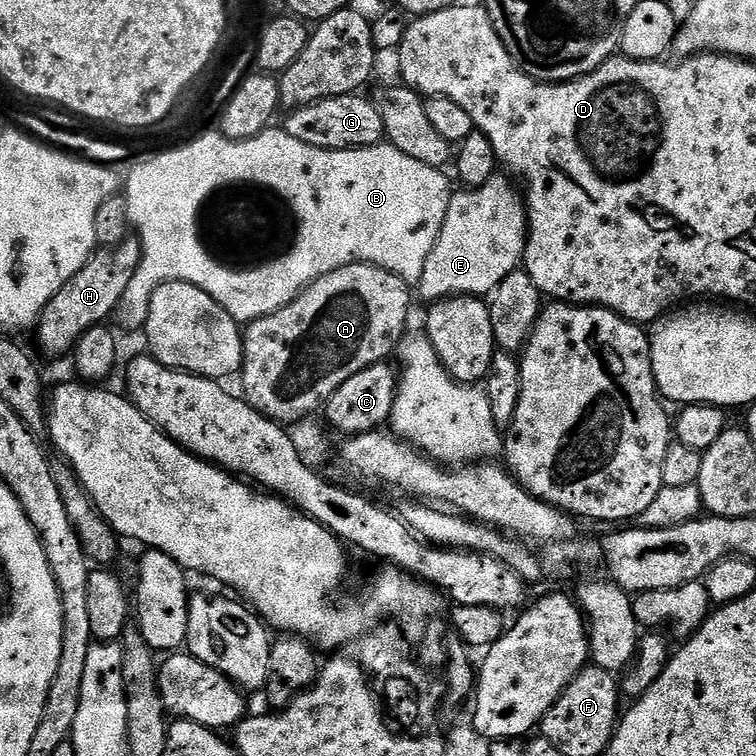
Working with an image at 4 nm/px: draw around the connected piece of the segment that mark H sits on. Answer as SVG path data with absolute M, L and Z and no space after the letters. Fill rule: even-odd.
M129 238L123 240L120 244L101 247L93 252L92 257L86 262L86 266L82 270L78 270L78 274L74 274L74 278L70 278L70 282L66 282L66 286L62 286L62 290L58 290L58 294L54 294L54 298L50 298L50 302L40 311L40 318L34 325L34 333L36 332L36 340L40 343L40 348L48 356L60 356L71 353L76 347L76 340L82 338L82 334L86 334L86 330L103 325L104 320L113 311L119 309L120 299L126 291L134 272L138 269L140 260L140 242L139 239Z

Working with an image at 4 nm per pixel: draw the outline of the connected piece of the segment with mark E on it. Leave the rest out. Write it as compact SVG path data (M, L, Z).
M497 174L477 188L453 191L442 230L434 250L430 250L430 258L426 258L426 270L422 270L422 278L418 282L422 299L435 302L445 300L447 296L484 298L494 293L509 274L521 267L524 247L528 241L528 214L521 193L516 193L508 183L510 180L507 175Z

